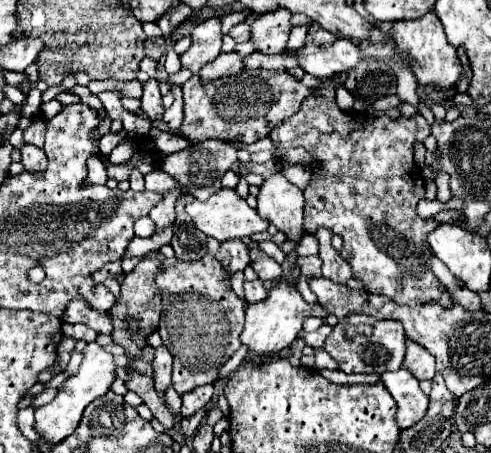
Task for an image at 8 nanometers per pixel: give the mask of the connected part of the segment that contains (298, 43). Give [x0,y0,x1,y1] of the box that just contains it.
[287,24,310,50]

